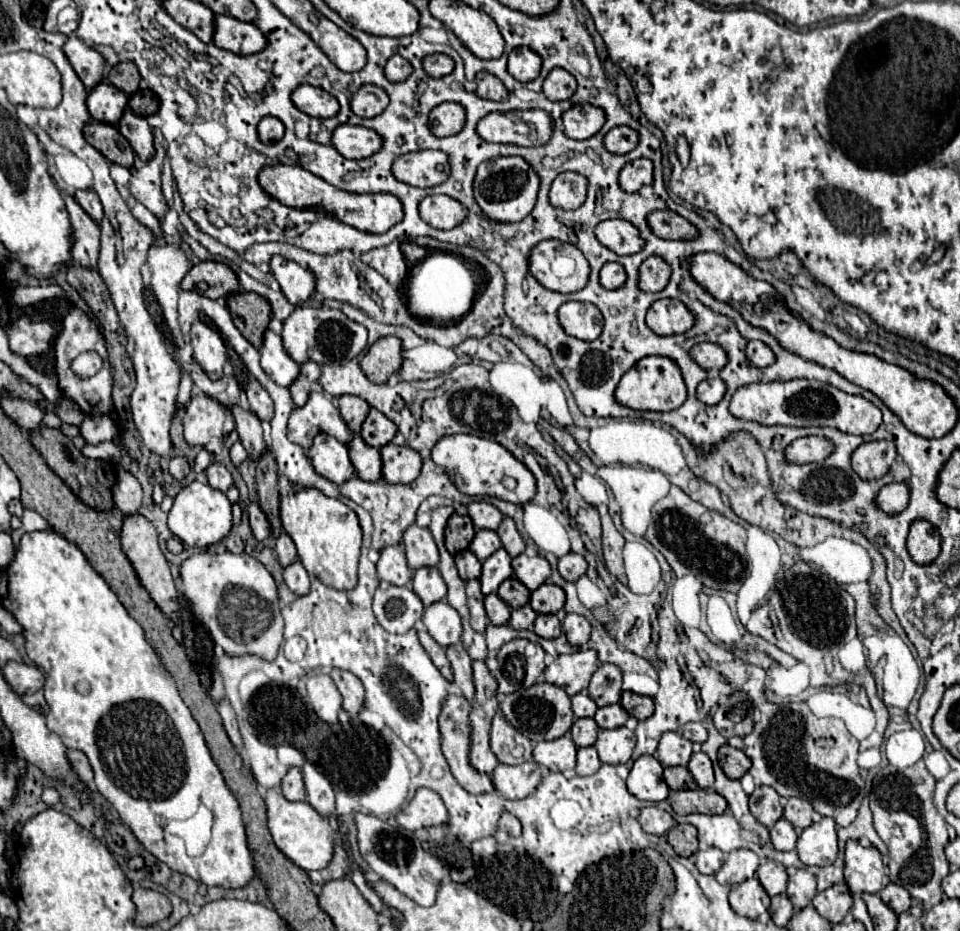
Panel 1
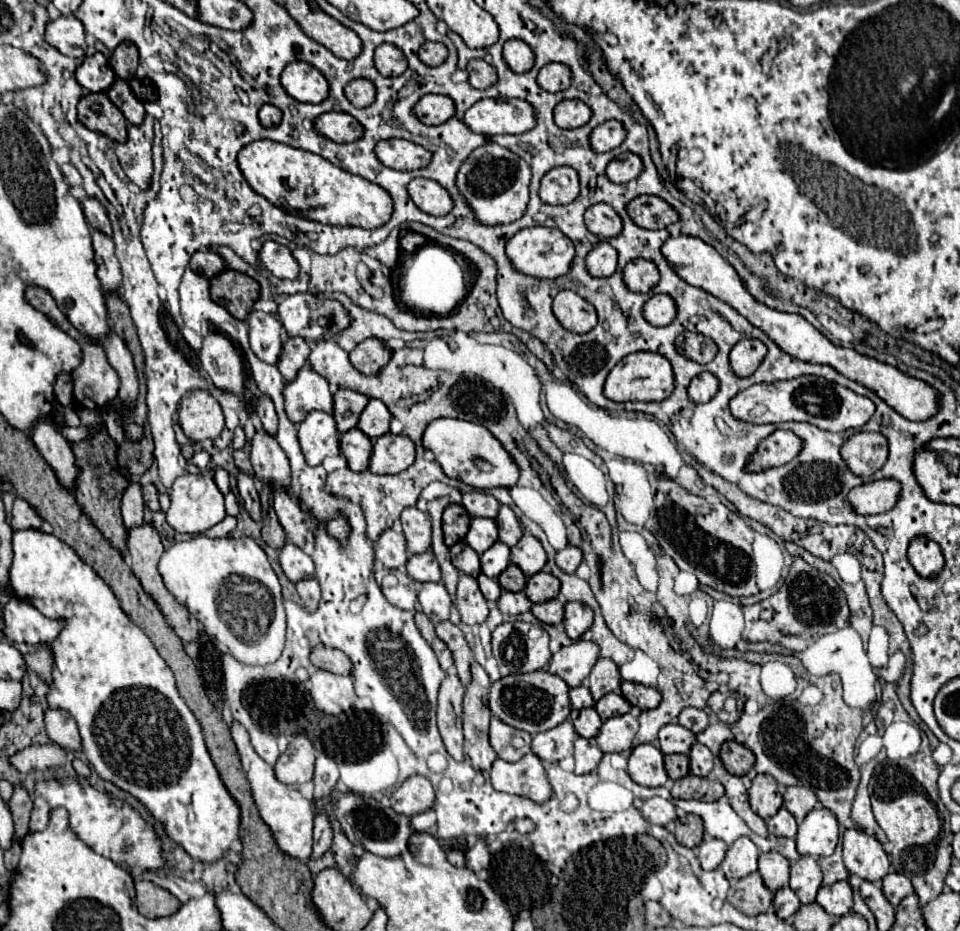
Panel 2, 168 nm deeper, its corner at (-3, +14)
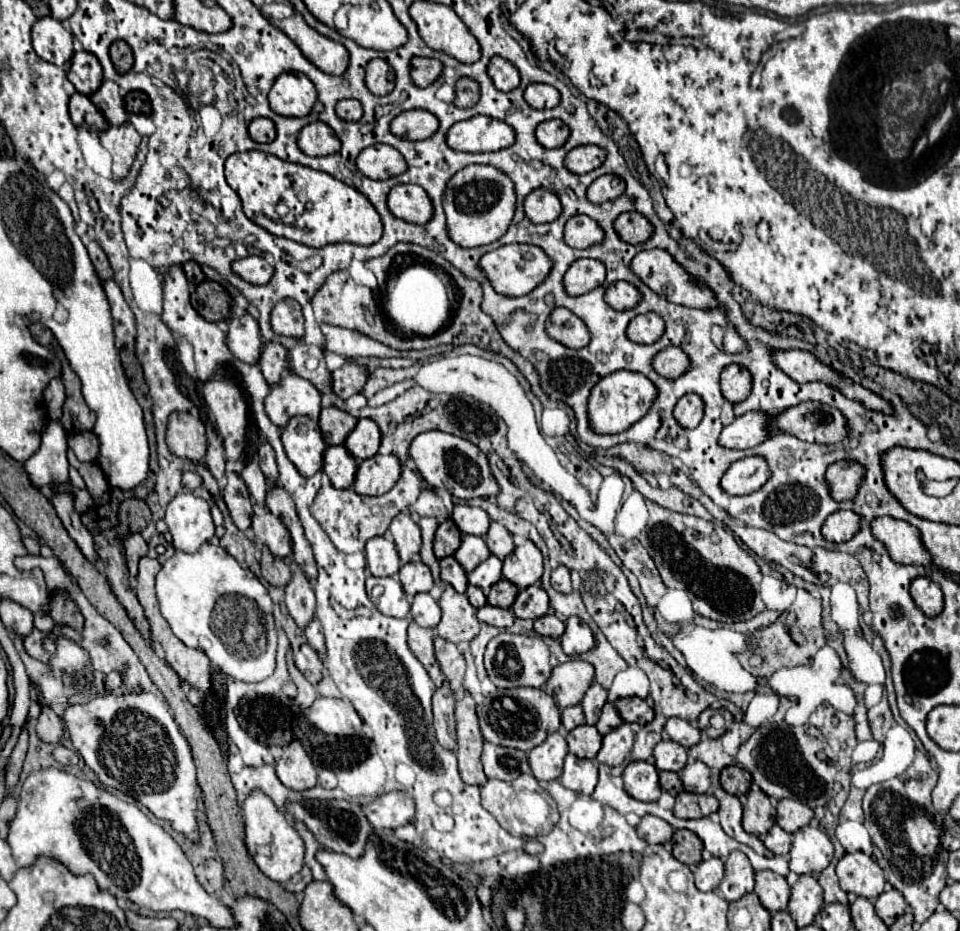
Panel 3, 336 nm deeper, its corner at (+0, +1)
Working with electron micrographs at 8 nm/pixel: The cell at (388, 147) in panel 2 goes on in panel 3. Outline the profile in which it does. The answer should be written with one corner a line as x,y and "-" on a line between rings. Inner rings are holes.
378,144
362,150
362,154
356,158
356,166
364,176
372,180
388,180
408,170
404,156
388,144

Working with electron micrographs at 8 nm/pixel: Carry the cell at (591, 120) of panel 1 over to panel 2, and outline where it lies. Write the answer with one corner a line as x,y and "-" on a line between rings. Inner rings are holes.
569,99
569,101
561,101
555,109
553,109
553,119
555,125
561,129
575,129
581,127
589,121
591,117
591,109
579,101
579,99

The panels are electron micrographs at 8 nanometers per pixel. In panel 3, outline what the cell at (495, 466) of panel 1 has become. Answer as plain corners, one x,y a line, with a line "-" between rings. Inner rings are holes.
422,432
412,440
410,458
416,462
418,472
428,482
428,486
446,488
452,496
470,498
494,498
500,494
500,486
490,470
486,454
472,442
458,438
448,432

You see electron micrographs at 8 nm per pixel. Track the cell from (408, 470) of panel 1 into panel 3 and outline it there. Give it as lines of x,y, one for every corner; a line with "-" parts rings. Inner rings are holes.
374,454
358,464
354,490
366,496
380,496
388,492
400,478
402,466
394,454

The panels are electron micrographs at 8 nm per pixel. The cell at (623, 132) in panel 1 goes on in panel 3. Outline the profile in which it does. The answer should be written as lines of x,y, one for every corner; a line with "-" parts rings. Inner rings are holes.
578,146
574,150
570,150
570,154
566,156
566,168
572,170
574,174
586,174
590,170
596,170
598,166
602,166
606,160
606,150
600,146

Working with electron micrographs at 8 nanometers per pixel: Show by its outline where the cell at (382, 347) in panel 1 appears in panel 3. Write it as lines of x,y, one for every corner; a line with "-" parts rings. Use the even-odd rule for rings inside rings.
346,362
342,368
334,370
332,376
334,376
334,392
342,400
348,400
350,396
358,394
366,386
366,380
368,380
366,368
354,362

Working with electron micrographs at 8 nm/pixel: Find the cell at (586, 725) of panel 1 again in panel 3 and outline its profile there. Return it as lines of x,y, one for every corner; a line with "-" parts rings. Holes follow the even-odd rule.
582,724
572,732
568,732
566,740
570,752
576,754
578,758
596,758
602,744
602,736
598,734
596,726
588,726
588,724

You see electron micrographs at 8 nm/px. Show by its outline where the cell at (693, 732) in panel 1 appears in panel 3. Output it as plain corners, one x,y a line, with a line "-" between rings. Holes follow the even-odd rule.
670,718
664,726
664,732
668,734
670,740
682,744
684,748
698,744
702,738
702,732
694,724
690,724
688,720
682,720
682,718

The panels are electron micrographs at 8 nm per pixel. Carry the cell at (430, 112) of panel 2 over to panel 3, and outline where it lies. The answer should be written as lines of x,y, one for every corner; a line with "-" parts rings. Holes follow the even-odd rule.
408,110
394,118
390,130
406,140
426,140
438,130
438,126
438,118
428,110

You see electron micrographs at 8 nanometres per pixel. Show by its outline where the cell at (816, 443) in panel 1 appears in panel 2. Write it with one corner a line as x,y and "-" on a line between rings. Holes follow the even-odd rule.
775,431
761,445
757,445
751,461
745,465
745,471
757,473
771,467
789,463
801,451
801,441
791,431

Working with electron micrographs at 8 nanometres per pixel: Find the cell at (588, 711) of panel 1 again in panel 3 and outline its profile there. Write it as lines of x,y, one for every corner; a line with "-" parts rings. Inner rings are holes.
576,704
576,706
564,708
564,710
562,710
562,724
564,724
566,730
574,730
576,726
582,726
582,724
584,724
584,712
582,712
582,706

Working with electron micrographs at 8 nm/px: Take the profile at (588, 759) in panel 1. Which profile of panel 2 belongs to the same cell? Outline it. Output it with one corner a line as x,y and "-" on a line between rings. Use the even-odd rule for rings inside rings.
577,737
575,739
575,775
587,775
591,771
597,769
603,753
597,745
595,739
585,739
585,737

